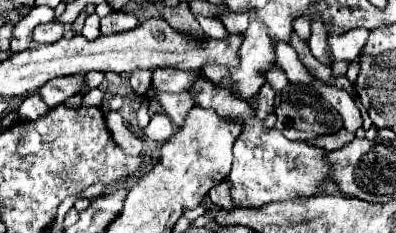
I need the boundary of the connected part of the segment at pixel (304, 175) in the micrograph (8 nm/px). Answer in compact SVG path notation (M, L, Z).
M206 75L198 77L198 81L194 81L194 85L188 89L188 95L194 97L196 107L214 109L222 119L242 121L242 133L234 141L232 171L230 171L230 177L226 177L226 181L232 183L230 191L232 191L232 201L236 207L256 207L258 209L258 207L274 203L274 201L306 199L306 197L316 197L316 195L344 195L346 197L346 193L338 193L338 185L334 185L334 181L330 181L330 165L326 165L326 153L328 153L326 149L318 149L318 145L310 145L308 141L290 141L278 129L266 129L264 121L258 119L256 111L252 111L250 105L240 101L240 97L232 95L232 91L214 85Z

